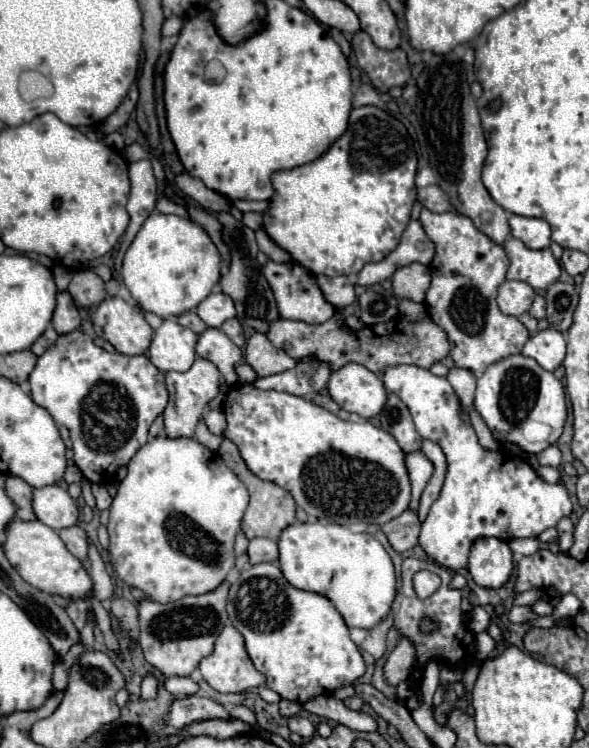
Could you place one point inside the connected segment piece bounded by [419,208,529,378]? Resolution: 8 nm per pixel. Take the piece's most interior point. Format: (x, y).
(467, 269)

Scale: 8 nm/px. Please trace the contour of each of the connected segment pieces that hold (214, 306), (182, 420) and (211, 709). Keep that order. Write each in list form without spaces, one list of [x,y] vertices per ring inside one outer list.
[[[213,292],[209,294],[199,306],[197,306],[197,316],[209,326],[209,328],[219,328],[225,320],[235,316],[235,306],[229,296],[223,292]]]
[[[197,358],[193,366],[187,372],[165,372],[165,382],[167,382],[167,392],[169,392],[169,404],[163,412],[165,420],[165,436],[193,436],[197,424],[203,418],[203,412],[207,404],[217,396],[219,384],[221,384],[221,374],[217,366],[205,358]]]
[[[193,694],[193,696],[177,696],[171,704],[165,720],[167,720],[167,724],[181,730],[183,726],[187,726],[191,722],[207,720],[207,718],[231,718],[231,716],[213,698]]]

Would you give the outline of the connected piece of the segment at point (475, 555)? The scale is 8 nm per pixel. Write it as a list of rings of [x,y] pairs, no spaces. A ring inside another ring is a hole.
[[[481,538],[469,552],[469,574],[483,588],[499,588],[513,572],[513,554],[505,540]]]

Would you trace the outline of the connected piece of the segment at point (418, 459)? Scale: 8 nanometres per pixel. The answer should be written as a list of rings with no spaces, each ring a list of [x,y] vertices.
[[[421,450],[405,454],[405,466],[407,466],[407,472],[409,472],[409,480],[411,480],[411,504],[409,504],[409,510],[417,512],[419,498],[421,498],[427,482],[431,480],[435,466]]]

